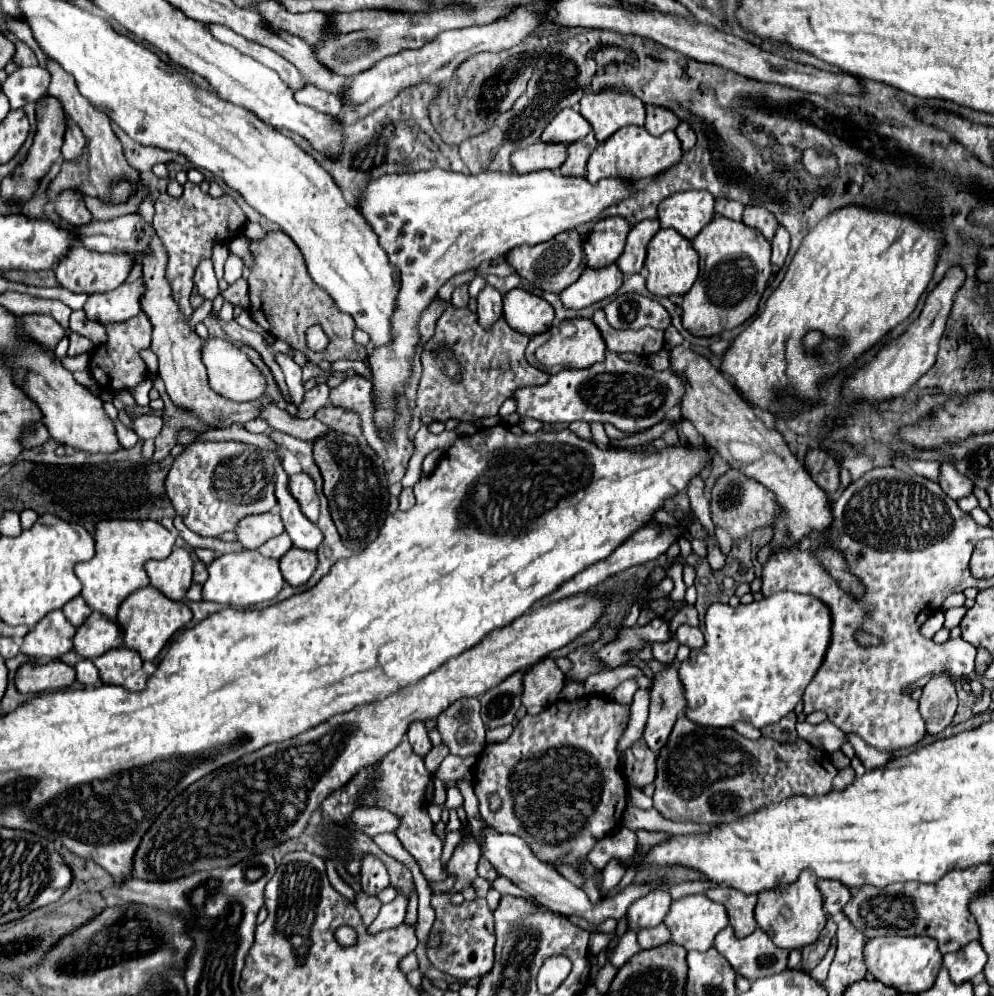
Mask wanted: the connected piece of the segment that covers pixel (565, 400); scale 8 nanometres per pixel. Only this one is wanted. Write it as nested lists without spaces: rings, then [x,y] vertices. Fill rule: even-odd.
[[[607,352],[607,358],[591,368],[563,370],[553,374],[543,386],[519,388],[513,396],[519,414],[539,422],[609,422],[623,432],[641,432],[661,422],[669,410],[681,406],[683,382],[673,370],[653,370],[651,366],[625,362],[619,354]]]

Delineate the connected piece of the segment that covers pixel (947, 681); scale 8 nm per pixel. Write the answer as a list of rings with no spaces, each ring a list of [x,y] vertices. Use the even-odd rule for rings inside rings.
[[[949,676],[931,678],[923,686],[923,694],[919,698],[919,714],[925,720],[927,734],[941,734],[953,720],[957,710],[957,694],[955,684]]]

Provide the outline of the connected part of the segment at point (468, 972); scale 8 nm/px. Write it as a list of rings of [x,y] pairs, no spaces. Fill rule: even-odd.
[[[433,894],[431,904],[437,912],[427,944],[427,956],[431,964],[441,972],[447,972],[463,980],[485,976],[493,968],[493,958],[495,958],[493,912],[489,910],[485,898],[475,898],[473,902],[463,902],[459,906],[453,906],[447,894]]]

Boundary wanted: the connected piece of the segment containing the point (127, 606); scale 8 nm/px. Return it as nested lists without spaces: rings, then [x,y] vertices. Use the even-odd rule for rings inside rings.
[[[153,586],[141,588],[139,592],[133,592],[117,612],[117,624],[123,630],[125,646],[131,650],[137,650],[143,660],[155,660],[159,652],[165,648],[165,644],[171,640],[171,636],[187,626],[191,622],[191,610],[183,602],[173,602],[167,596],[163,596]]]

